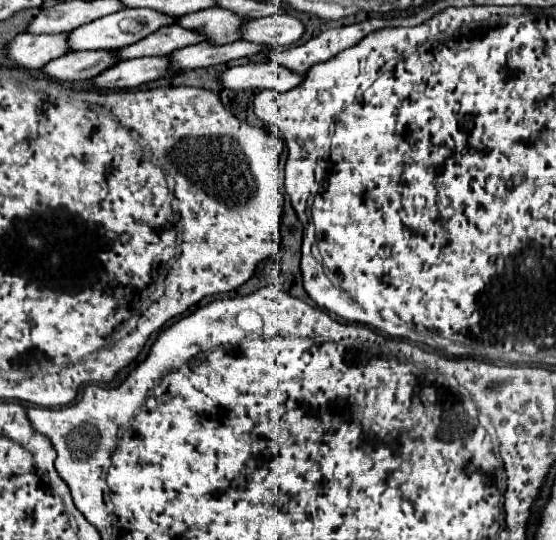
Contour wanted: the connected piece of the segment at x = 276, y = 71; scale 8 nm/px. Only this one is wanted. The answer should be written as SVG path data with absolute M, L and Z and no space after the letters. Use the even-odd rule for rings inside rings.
M247 63L239 67L227 67L219 73L219 83L229 91L247 91L247 89L273 89L285 93L297 83L301 83L303 75L281 67L281 63Z

